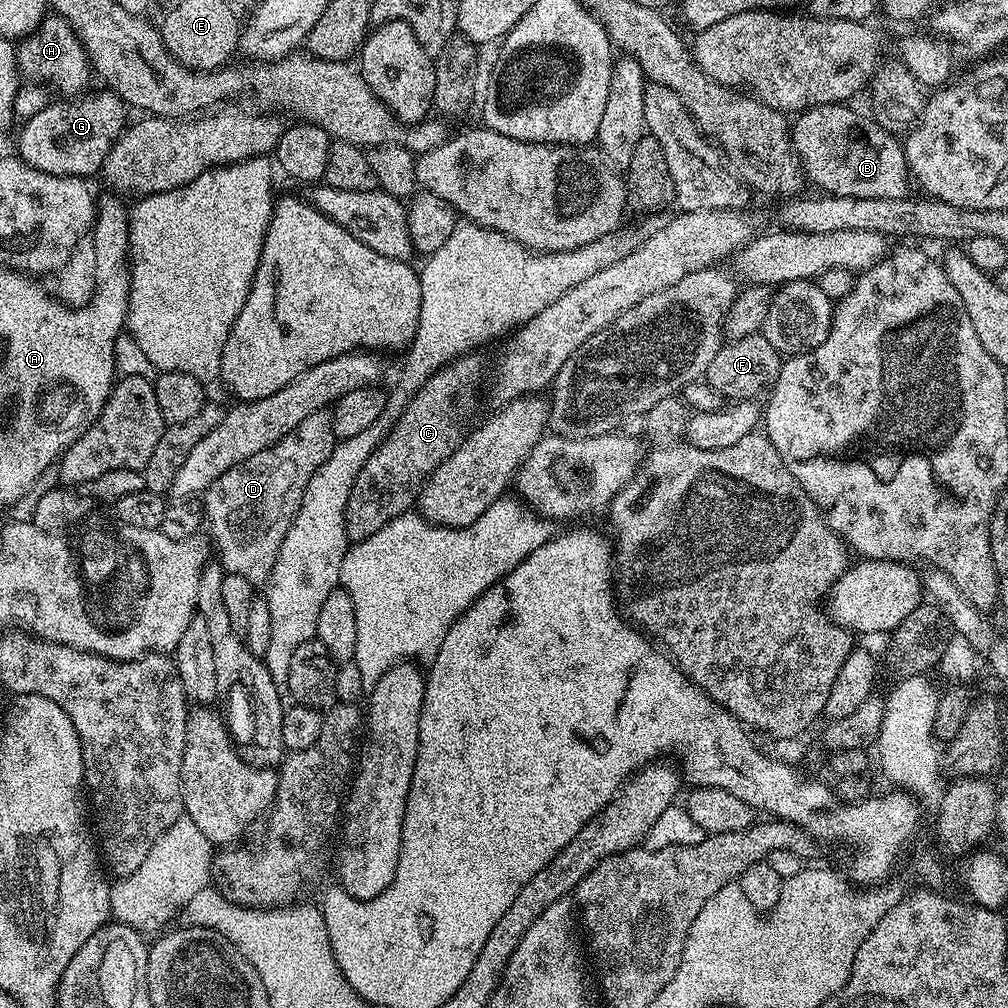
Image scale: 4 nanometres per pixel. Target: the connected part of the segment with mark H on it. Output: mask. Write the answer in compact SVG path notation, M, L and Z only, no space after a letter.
M55 14L45 15L36 29L23 37L14 49L16 67L21 77L43 82L49 89L57 88L65 97L71 98L83 93L89 87L88 79L93 79L88 51L80 44L76 31L62 17Z

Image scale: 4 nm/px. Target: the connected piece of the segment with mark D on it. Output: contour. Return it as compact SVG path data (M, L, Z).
M327 411L315 412L310 414L310 418L302 418L302 422L298 422L298 426L294 426L294 430L290 430L281 440L274 442L266 450L258 450L258 454L226 470L202 493L202 516L207 527L208 524L212 527L212 540L220 551L218 563L223 566L225 573L240 574L253 586L263 585L267 581L282 538L292 525L310 478L332 453L332 419Z

